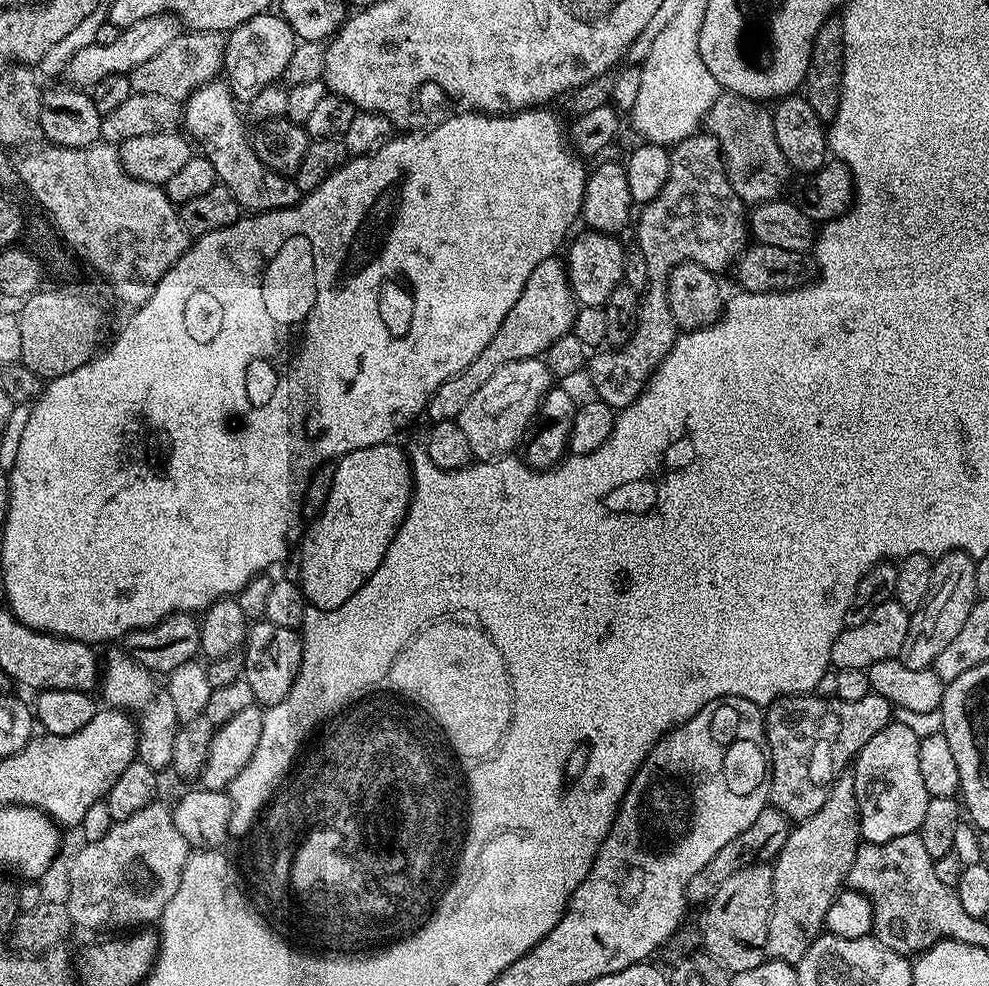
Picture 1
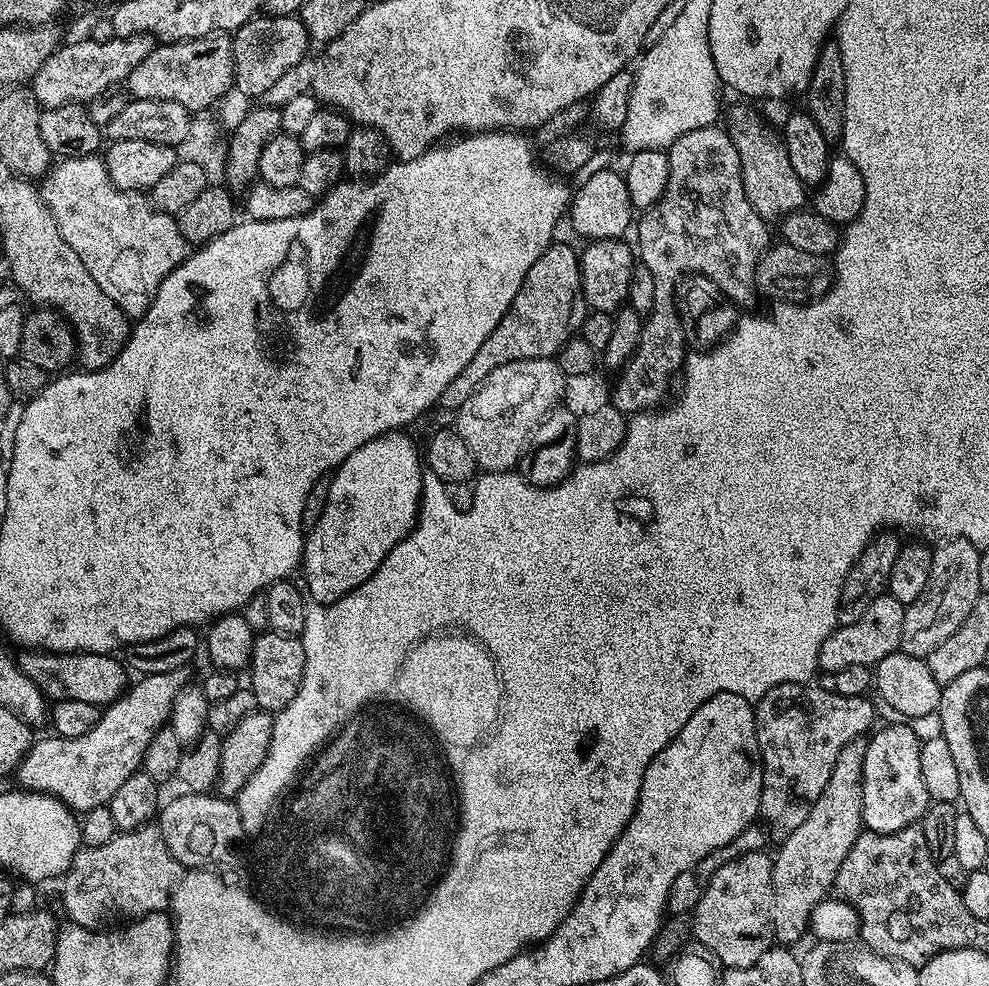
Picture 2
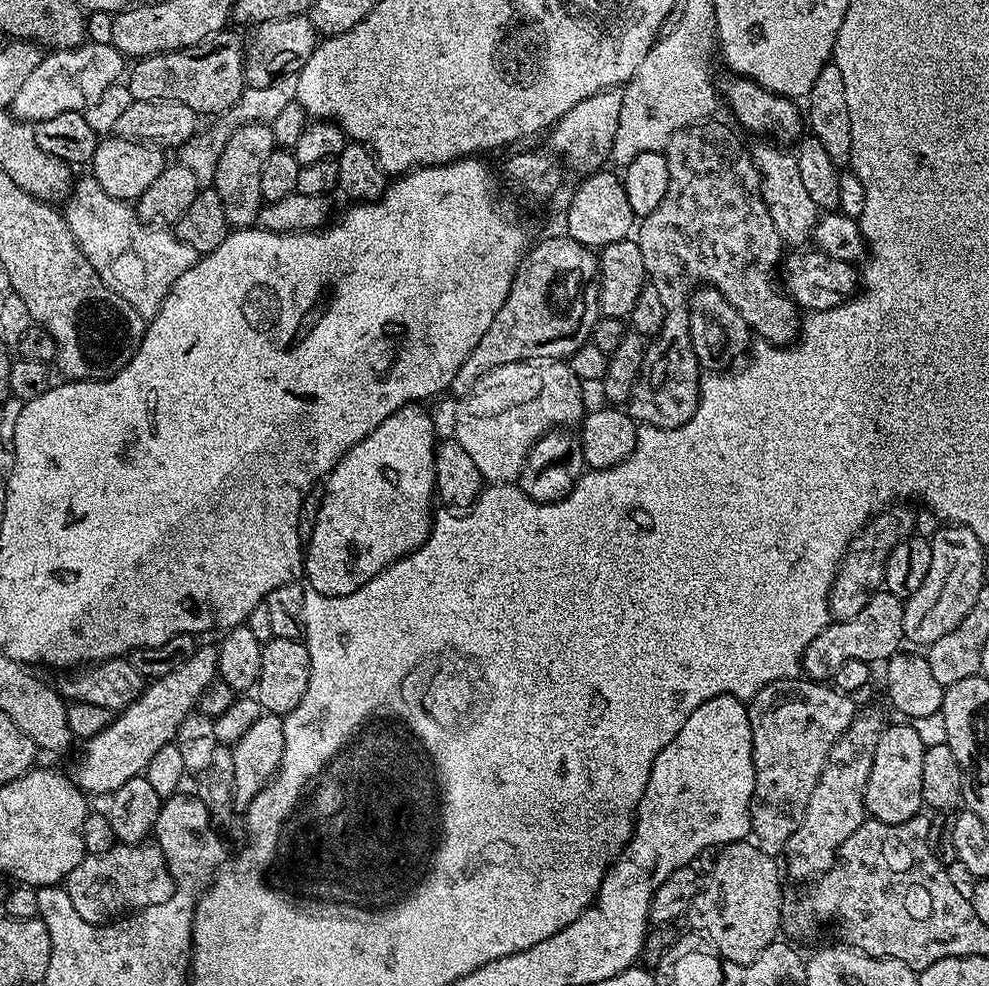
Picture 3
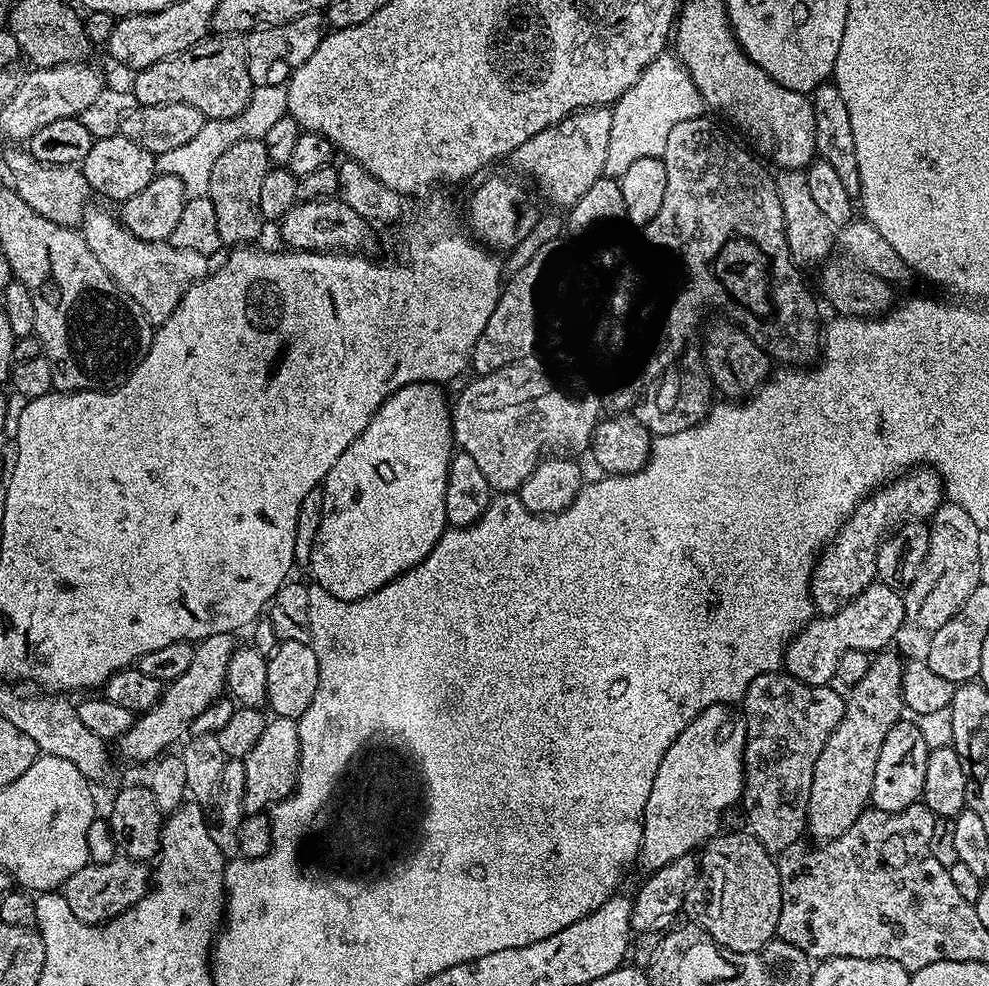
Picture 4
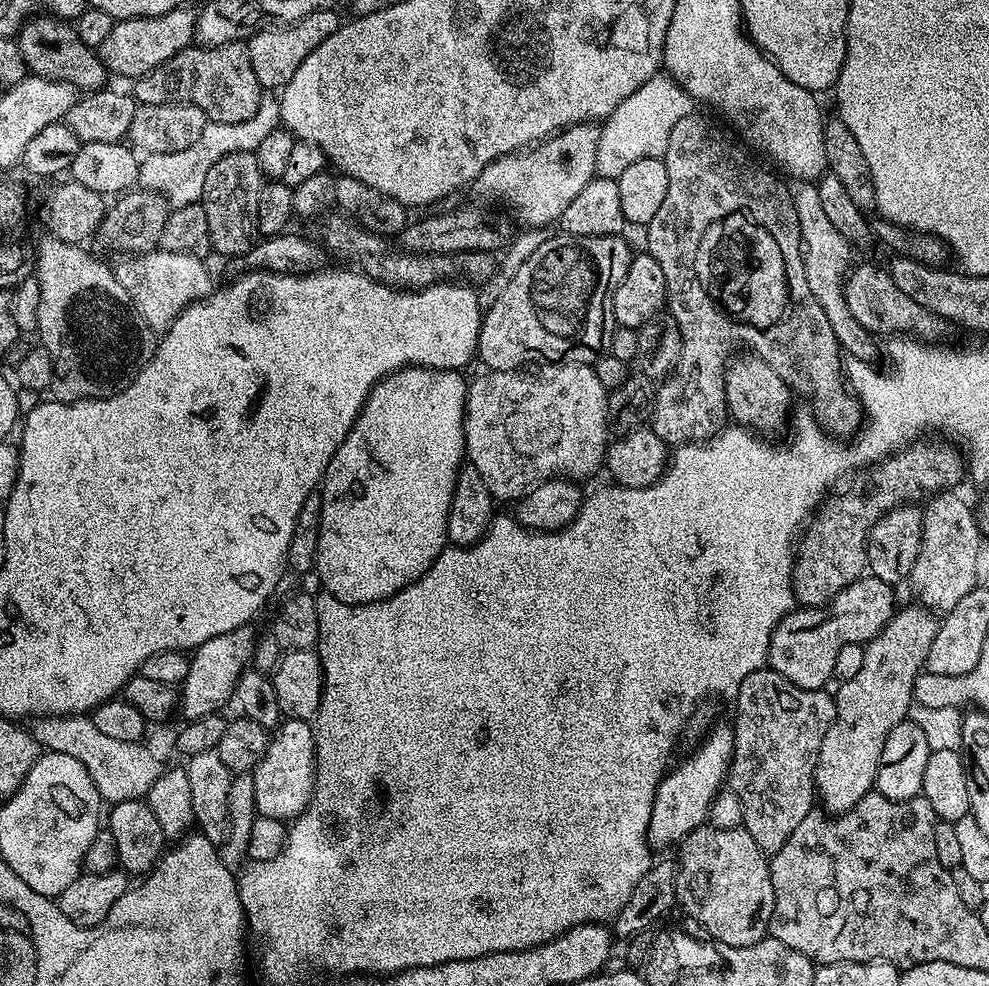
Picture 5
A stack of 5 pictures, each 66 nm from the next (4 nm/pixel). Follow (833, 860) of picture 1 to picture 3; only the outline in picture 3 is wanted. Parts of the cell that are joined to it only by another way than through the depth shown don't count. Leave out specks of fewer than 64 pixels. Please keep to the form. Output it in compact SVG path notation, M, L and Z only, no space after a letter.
M860 714L842 738L834 742L818 786L814 786L814 794L810 794L810 802L806 802L806 814L798 830L794 830L786 849L788 872L794 879L811 882L821 876L835 860L842 842L846 842L858 826L862 826L866 818L864 799L870 782L870 770L874 766L874 750L878 750L878 738L882 738L885 727L884 720L882 722Z

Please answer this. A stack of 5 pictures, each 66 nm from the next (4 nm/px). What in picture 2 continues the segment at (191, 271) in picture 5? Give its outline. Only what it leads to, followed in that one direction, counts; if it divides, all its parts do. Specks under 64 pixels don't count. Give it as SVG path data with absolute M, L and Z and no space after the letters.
M99 155L69 156L53 163L39 181L38 187L50 214L54 214L54 222L58 222L58 230L62 230L62 238L70 242L70 250L78 254L82 266L90 270L90 278L102 286L105 294L114 298L116 305L129 318L144 315L165 278L190 255L189 242L182 234L177 217L159 212L144 192L124 192L118 188Z

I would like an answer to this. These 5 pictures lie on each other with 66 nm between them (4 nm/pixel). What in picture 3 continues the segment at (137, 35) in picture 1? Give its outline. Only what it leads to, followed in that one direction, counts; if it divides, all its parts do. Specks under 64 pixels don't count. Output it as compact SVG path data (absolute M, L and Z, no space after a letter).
M85 42L76 48L52 50L41 59L40 65L26 77L26 83L14 94L10 105L13 116L21 121L39 122L46 118L54 118L67 112L84 112L94 101L125 75L126 58L112 44L94 44Z

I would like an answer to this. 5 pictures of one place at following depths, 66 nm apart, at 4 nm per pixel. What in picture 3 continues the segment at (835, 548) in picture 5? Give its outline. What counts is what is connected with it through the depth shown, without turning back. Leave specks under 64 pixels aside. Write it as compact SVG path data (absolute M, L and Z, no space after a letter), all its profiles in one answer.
M889 506L884 511L877 512L849 542L846 554L836 568L836 581L828 596L828 610L833 621L854 619L868 605L872 595L881 591L890 550L909 539L917 531L915 528L916 516L908 506Z

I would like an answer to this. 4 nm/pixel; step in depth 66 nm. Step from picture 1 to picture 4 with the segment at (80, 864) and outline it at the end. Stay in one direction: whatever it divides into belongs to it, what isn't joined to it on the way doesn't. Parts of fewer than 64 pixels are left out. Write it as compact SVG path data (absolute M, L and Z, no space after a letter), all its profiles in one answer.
M117 858L105 864L87 864L74 874L63 886L62 891L74 918L84 924L105 924L134 906L148 893L150 868L147 863L127 858Z

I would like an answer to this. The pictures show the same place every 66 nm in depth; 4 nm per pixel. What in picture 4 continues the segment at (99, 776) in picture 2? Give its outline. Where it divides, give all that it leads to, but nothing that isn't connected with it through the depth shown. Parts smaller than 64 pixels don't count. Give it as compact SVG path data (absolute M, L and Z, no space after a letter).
M233 633L210 634L210 638L199 641L194 647L194 658L182 678L171 681L165 687L164 694L149 712L141 712L135 717L130 730L118 741L120 752L128 760L148 760L152 762L168 748L183 732L192 727L192 720L202 714L212 703L226 692L226 668L232 652L238 647L237 637Z

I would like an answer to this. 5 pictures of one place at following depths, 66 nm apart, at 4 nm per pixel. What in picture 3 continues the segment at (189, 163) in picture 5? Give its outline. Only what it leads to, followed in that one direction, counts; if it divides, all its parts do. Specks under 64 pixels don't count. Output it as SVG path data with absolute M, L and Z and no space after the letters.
M292 74L280 76L274 82L270 82L270 86L245 87L244 92L238 98L238 102L228 109L223 118L217 119L220 121L209 132L201 131L193 136L187 144L183 145L182 153L184 152L184 156L182 156L182 163L194 172L194 178L202 186L211 185L216 173L216 163L222 154L222 146L226 146L226 142L233 130L241 128L243 124L271 125L272 120L278 118L279 112L295 101L297 90L298 82L296 81L296 76Z

